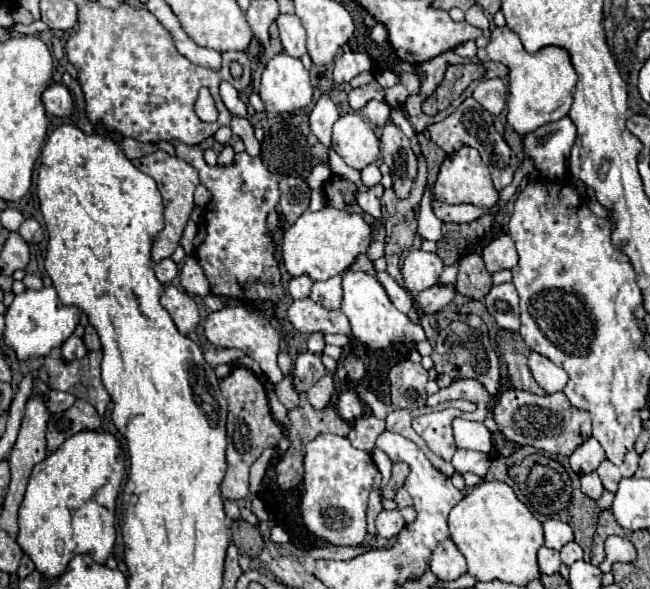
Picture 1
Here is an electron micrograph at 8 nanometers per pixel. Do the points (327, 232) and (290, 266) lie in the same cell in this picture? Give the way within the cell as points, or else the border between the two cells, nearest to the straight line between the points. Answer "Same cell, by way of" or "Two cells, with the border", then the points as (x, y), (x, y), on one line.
Same cell, by way of (300, 247)

